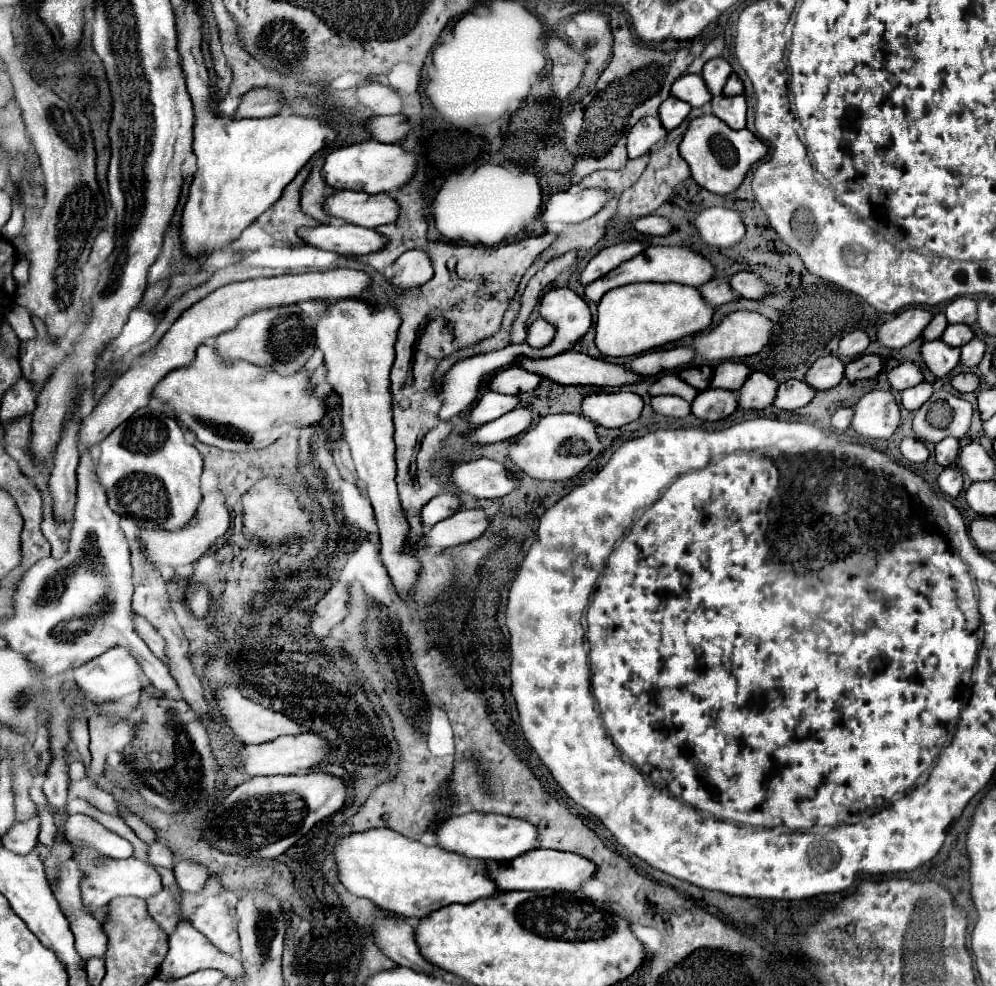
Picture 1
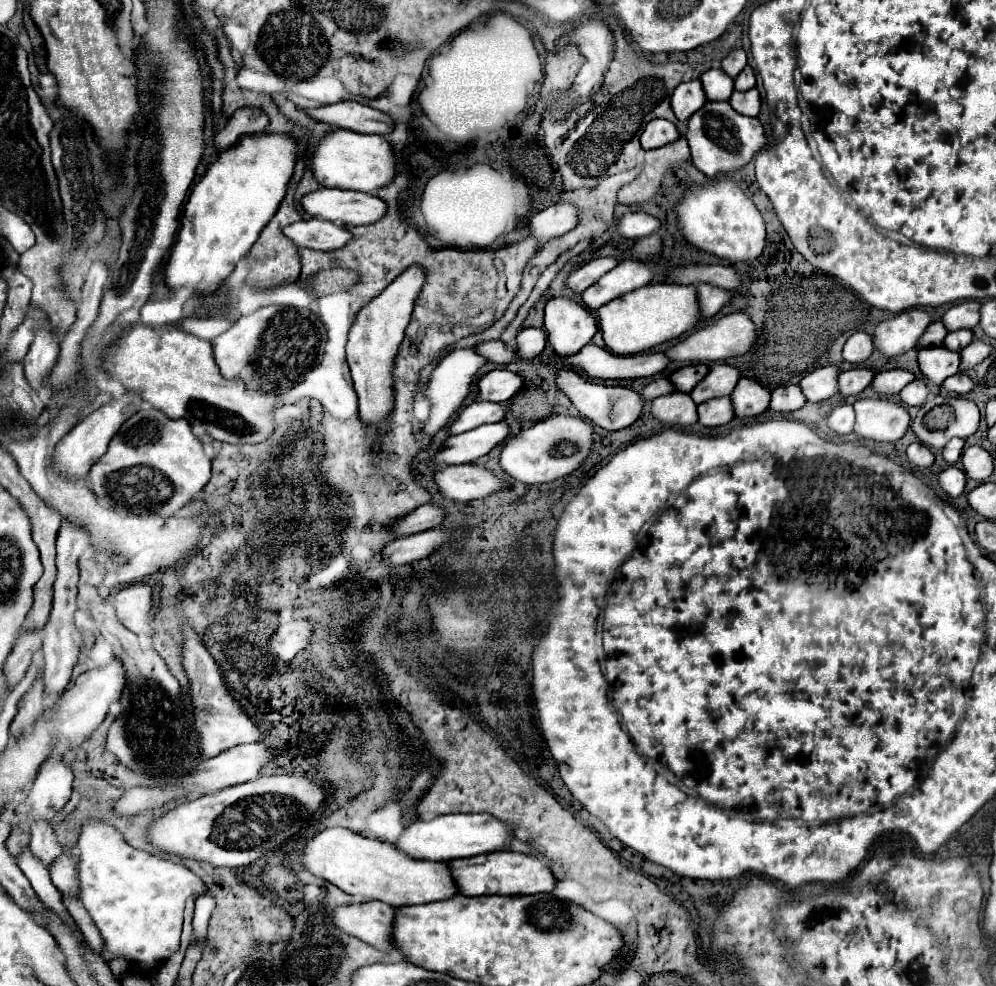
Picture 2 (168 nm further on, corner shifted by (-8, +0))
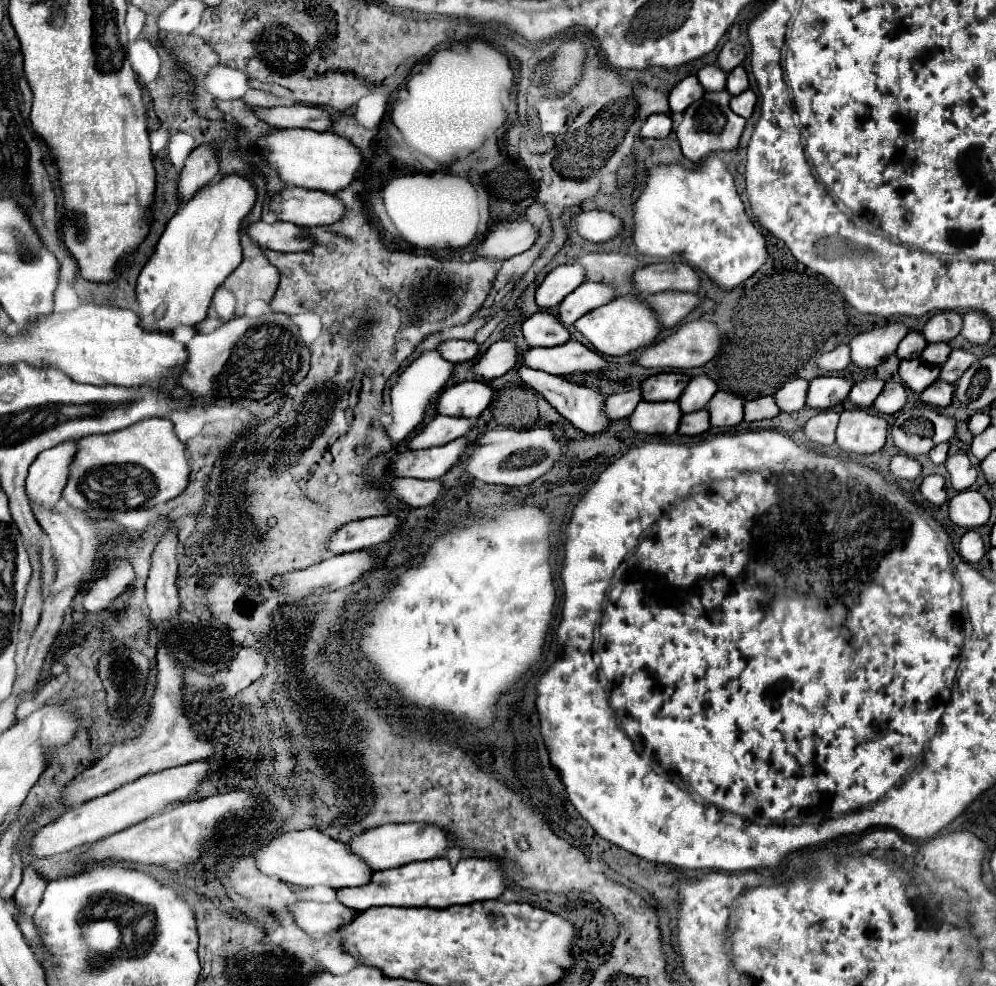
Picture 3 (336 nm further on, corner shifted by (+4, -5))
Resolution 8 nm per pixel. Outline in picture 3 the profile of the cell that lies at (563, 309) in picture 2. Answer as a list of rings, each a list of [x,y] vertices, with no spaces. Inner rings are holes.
[[[536,312],[522,324],[528,346],[558,346],[570,340],[570,332],[560,320],[548,312]]]

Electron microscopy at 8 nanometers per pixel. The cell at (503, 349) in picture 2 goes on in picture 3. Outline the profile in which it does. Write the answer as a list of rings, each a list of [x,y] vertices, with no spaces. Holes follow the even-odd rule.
[[[448,340],[444,344],[438,344],[436,348],[440,352],[440,356],[444,356],[444,360],[458,364],[458,362],[470,362],[476,358],[478,348],[474,342],[464,342],[464,340]]]

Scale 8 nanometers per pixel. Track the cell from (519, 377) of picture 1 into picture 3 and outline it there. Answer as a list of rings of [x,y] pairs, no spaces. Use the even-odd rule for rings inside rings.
[[[480,380],[460,382],[446,388],[440,394],[436,402],[436,412],[444,416],[476,418],[490,404],[490,400],[492,400],[492,390],[486,386],[486,382]]]

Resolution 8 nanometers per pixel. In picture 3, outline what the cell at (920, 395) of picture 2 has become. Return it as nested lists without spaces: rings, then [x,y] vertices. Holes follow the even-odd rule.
[[[886,382],[884,392],[876,398],[874,408],[880,414],[896,414],[902,410],[902,406],[906,404],[906,390],[902,384],[896,382]]]

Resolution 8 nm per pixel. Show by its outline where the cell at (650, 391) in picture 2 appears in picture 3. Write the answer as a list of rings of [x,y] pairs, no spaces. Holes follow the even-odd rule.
[[[630,390],[630,392],[624,392],[624,394],[612,394],[604,402],[604,414],[610,420],[628,418],[634,412],[634,408],[640,400],[642,400],[640,390]]]

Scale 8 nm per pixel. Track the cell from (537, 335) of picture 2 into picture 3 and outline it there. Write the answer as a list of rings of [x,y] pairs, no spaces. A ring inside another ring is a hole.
[[[500,340],[492,344],[484,354],[476,358],[476,364],[472,366],[472,372],[478,380],[494,380],[504,376],[510,368],[516,364],[516,346],[510,340]]]

